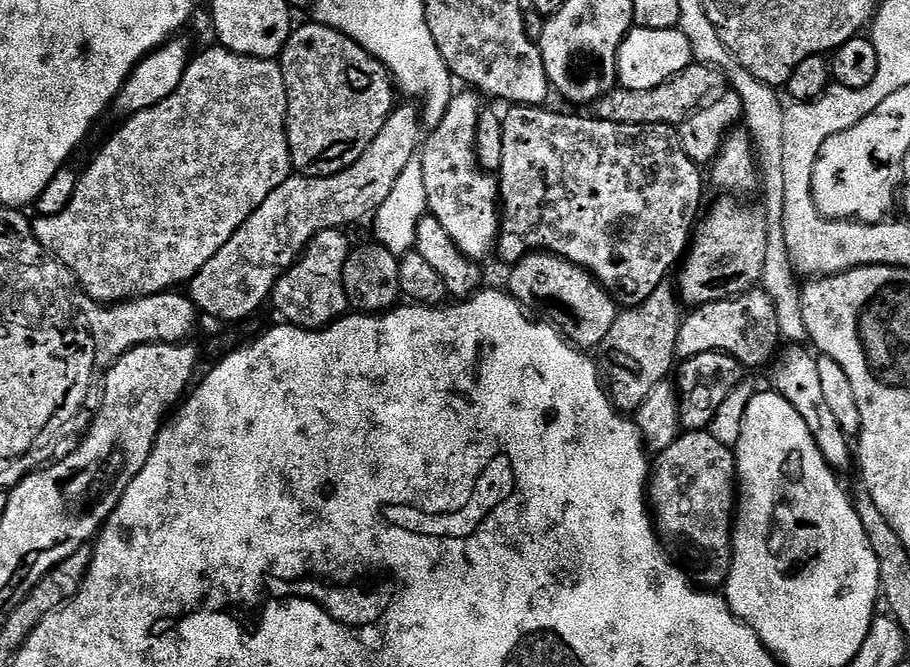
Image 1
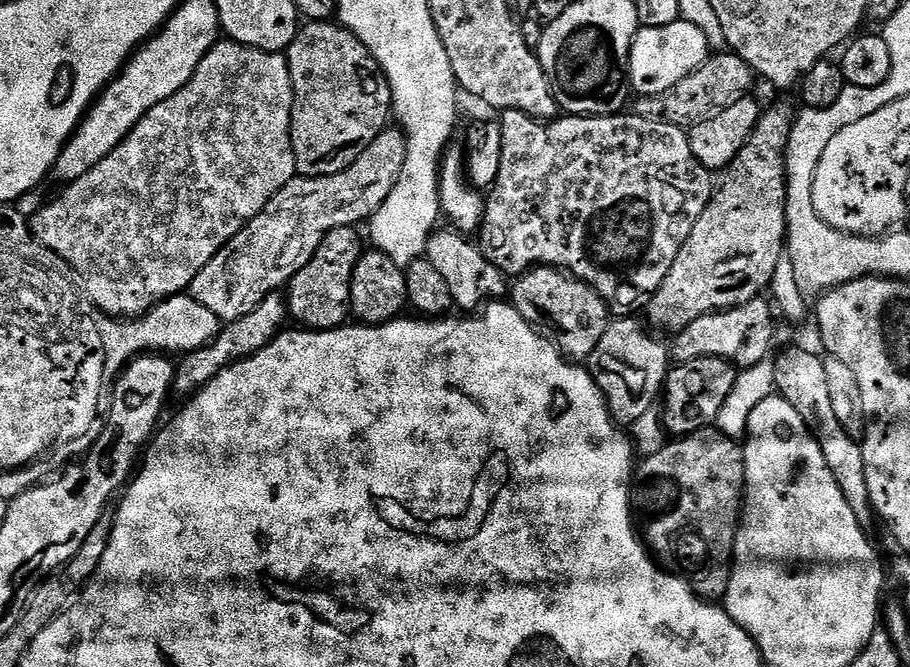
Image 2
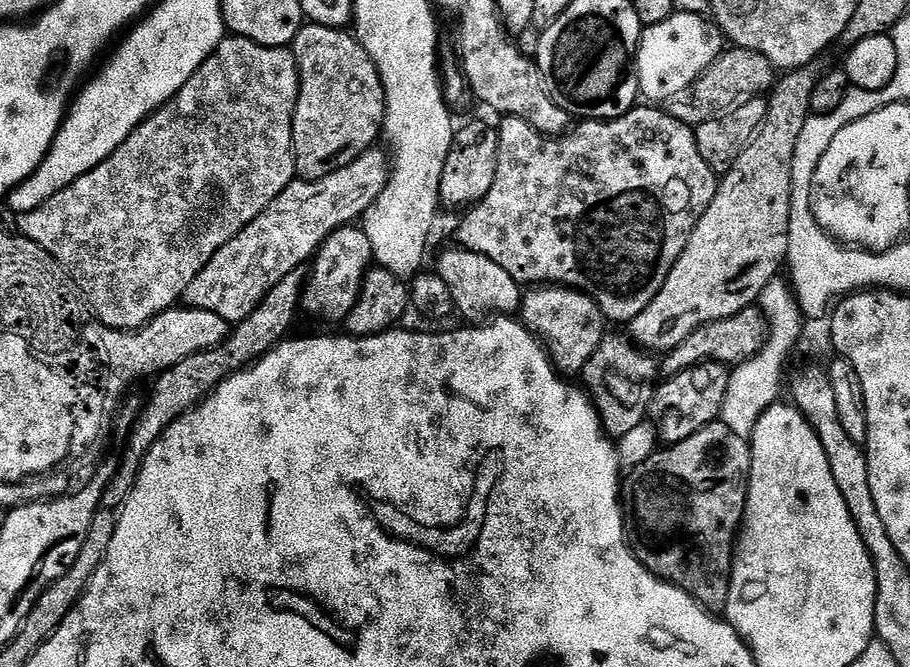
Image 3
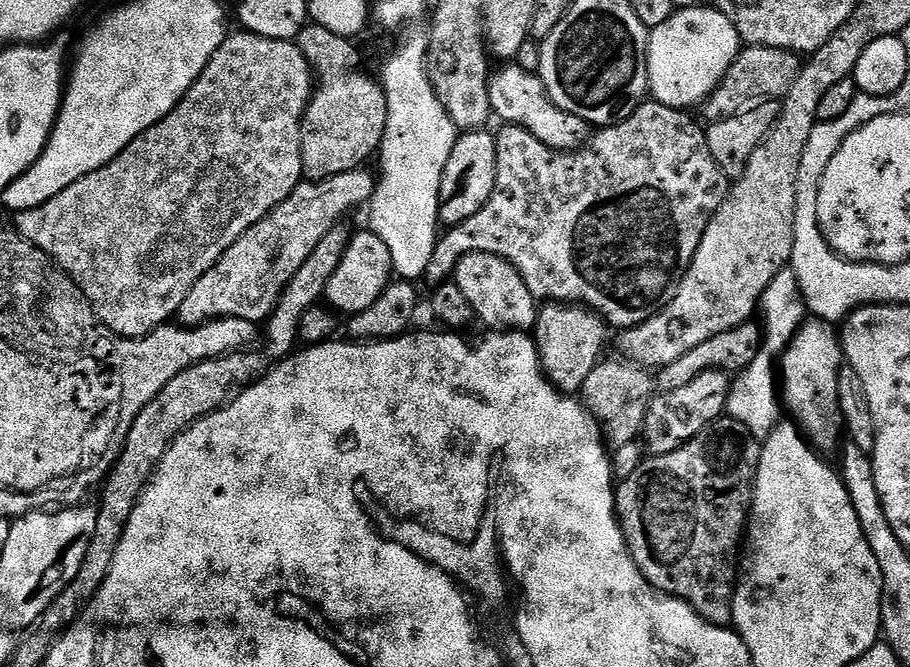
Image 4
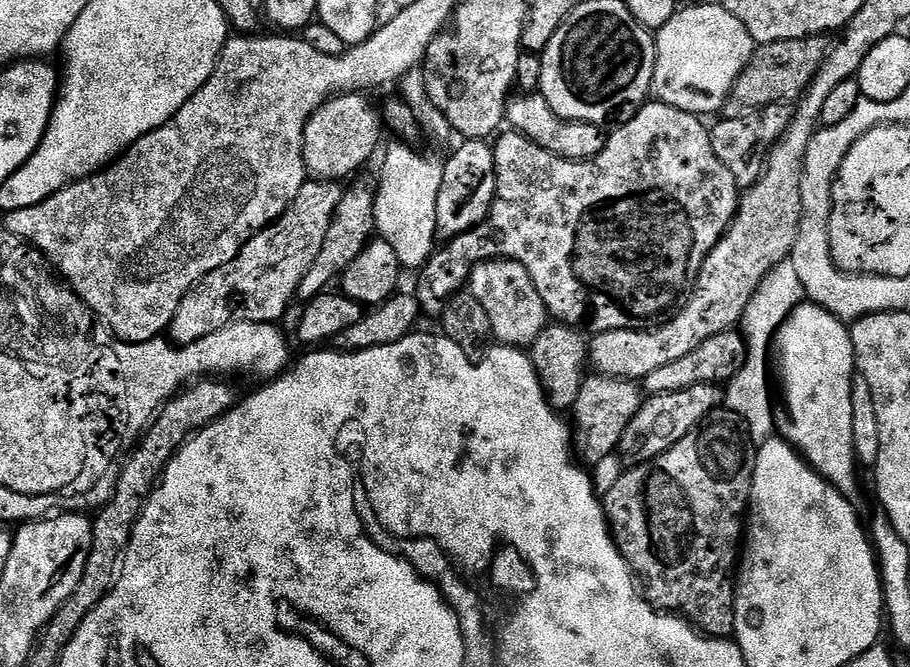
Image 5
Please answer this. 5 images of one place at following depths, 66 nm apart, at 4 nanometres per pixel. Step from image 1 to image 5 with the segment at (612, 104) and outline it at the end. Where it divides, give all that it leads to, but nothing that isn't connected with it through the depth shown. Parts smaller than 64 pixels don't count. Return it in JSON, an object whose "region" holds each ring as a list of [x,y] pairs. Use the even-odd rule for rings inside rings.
{"region":[[[808,36],[805,40],[783,40],[782,42],[770,42],[757,47],[752,53],[752,60],[742,70],[738,82],[734,86],[730,100],[734,105],[741,104],[741,109],[755,110],[765,108],[771,104],[792,104],[799,101],[800,97],[808,91],[812,79],[818,74],[822,62],[826,58],[830,47],[829,41],[824,36]]]}

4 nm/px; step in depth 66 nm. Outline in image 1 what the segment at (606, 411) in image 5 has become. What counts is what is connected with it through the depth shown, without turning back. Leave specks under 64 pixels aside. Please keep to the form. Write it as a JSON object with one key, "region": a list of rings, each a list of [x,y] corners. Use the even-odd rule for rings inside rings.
{"region":[[[668,282],[660,284],[646,302],[628,306],[625,312],[623,309],[617,315],[614,326],[610,326],[610,334],[606,334],[600,347],[595,349],[594,359],[606,391],[621,413],[635,414],[642,402],[646,402],[650,390],[654,390],[658,382],[669,379],[672,360],[677,359],[682,301],[677,289],[670,285]]]}

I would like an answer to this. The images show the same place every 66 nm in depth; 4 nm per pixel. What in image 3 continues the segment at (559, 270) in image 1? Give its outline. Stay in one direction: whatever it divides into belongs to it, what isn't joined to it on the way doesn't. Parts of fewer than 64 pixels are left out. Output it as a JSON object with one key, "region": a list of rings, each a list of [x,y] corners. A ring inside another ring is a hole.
{"region":[[[532,286],[523,293],[519,319],[546,349],[548,359],[561,373],[583,373],[590,354],[598,350],[606,335],[606,318],[587,292],[563,286]]]}

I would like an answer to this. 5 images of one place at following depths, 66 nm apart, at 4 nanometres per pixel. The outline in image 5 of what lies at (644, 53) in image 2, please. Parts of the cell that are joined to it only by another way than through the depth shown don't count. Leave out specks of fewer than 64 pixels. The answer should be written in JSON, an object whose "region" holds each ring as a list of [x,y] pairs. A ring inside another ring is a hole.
{"region":[[[718,2],[681,7],[666,26],[659,28],[655,38],[656,65],[652,79],[655,99],[701,118],[729,103],[742,70],[758,47],[744,23]]]}

